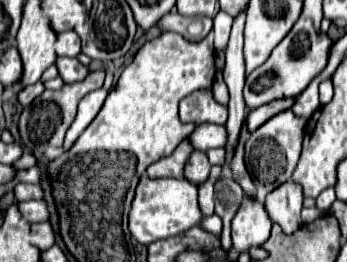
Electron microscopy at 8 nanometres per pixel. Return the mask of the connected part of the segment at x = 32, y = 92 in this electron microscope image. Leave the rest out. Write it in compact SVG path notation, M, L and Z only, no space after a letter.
M38 81L38 83L34 83L34 85L26 85L26 87L18 93L18 101L26 107L26 105L30 105L42 91L44 91L44 83L42 83L42 81Z

